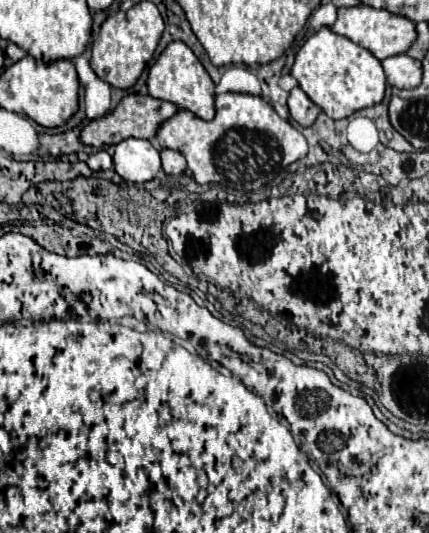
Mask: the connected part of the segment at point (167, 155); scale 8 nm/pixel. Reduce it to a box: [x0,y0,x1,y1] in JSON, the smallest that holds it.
[160,148,186,176]

